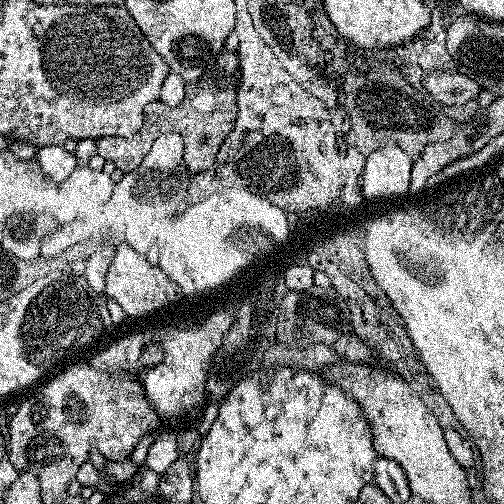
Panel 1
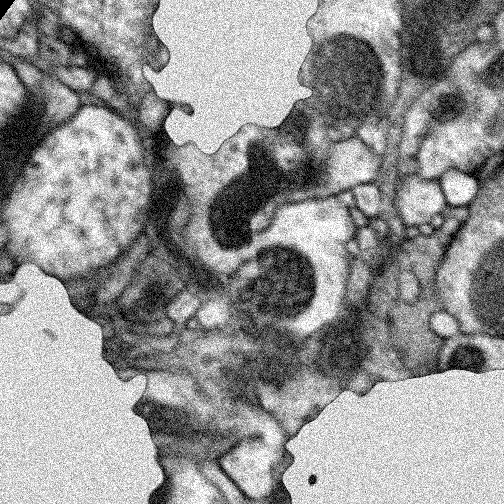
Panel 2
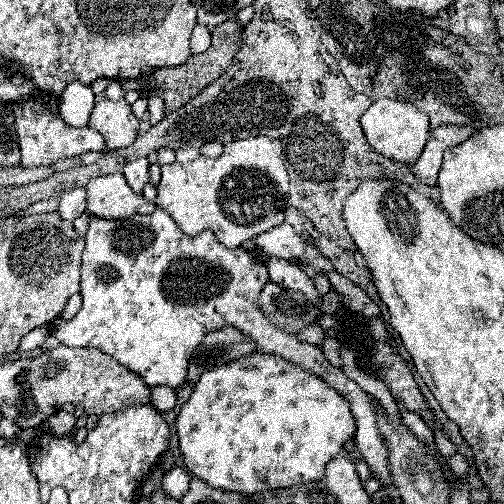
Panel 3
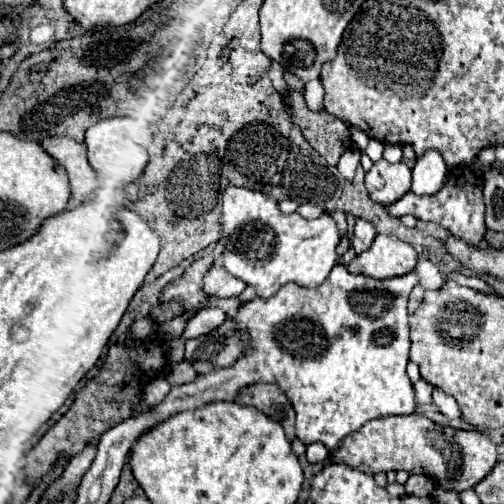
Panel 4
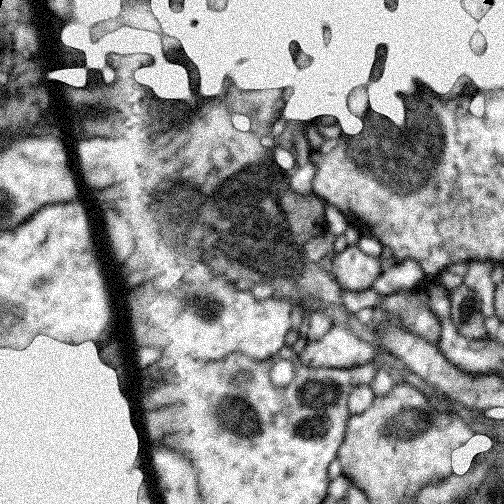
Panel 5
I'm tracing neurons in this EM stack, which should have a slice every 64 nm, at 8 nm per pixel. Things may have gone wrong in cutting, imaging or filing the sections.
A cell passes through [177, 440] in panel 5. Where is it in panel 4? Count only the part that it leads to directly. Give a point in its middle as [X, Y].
[268, 399]

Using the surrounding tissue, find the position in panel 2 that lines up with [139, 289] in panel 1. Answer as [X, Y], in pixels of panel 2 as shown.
[335, 166]

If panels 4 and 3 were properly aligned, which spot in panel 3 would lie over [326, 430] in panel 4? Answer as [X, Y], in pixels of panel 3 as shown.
[155, 373]

